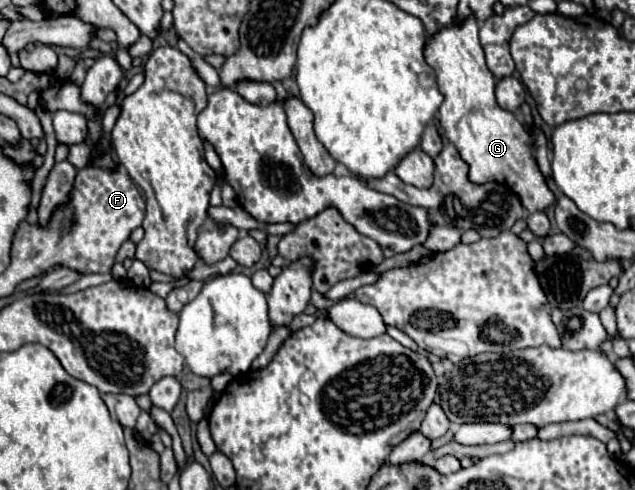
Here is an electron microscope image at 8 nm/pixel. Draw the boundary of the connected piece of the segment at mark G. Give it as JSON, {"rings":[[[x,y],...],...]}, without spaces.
{"rings":[[[470,16],[464,26],[456,24],[452,28],[444,28],[434,38],[428,38],[424,54],[426,62],[436,72],[438,90],[444,96],[438,110],[440,126],[444,136],[458,148],[460,158],[468,164],[468,178],[472,184],[488,184],[488,180],[508,184],[508,188],[520,196],[528,214],[546,212],[554,206],[556,196],[538,168],[528,130],[512,112],[502,110],[496,104],[496,80],[492,72],[488,72],[484,50],[480,48],[476,18]]]}

